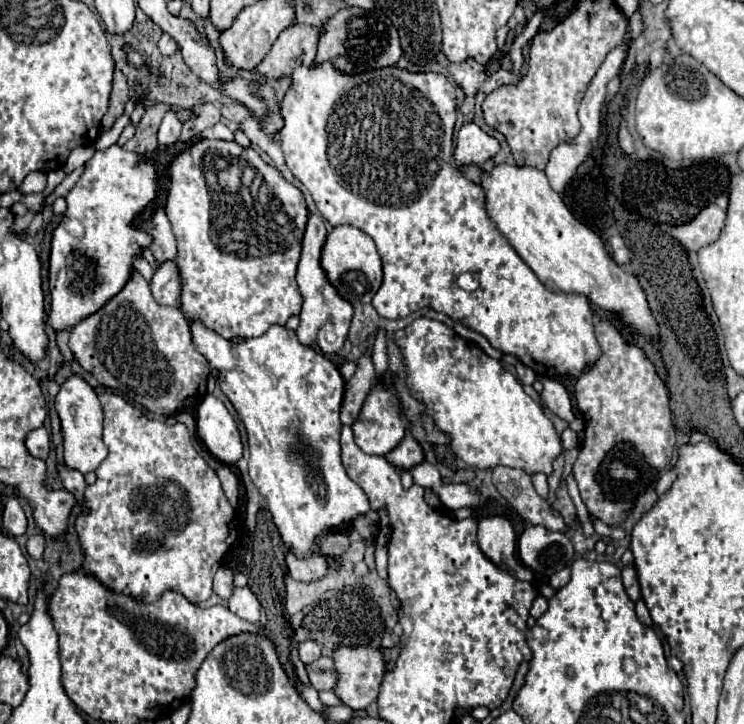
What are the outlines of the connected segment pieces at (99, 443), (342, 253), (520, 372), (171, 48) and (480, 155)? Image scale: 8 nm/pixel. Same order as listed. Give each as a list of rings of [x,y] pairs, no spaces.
[[[73,375],[61,385],[61,391],[55,399],[55,409],[61,419],[61,431],[63,431],[63,459],[65,467],[77,469],[79,473],[91,473],[95,471],[103,459],[107,457],[107,447],[101,439],[103,429],[103,409],[97,399],[97,393],[89,383],[85,383],[79,375]]]
[[[339,225],[333,227],[333,231],[327,235],[323,251],[321,251],[321,267],[327,273],[329,283],[337,289],[337,293],[349,301],[349,303],[369,303],[373,299],[373,295],[377,293],[379,285],[381,285],[381,259],[375,247],[375,241],[363,233],[357,227],[351,225]]]
[[[521,362],[515,367],[518,379],[523,385],[532,385],[534,383],[537,375],[531,368],[524,368],[527,366]]]
[[[163,33],[159,39],[159,51],[163,55],[173,55],[177,53],[177,41],[173,41],[173,37],[169,37],[169,33]]]
[[[467,123],[461,127],[457,135],[457,145],[453,149],[453,161],[457,167],[467,165],[483,165],[499,151],[499,143],[483,133],[475,123]]]

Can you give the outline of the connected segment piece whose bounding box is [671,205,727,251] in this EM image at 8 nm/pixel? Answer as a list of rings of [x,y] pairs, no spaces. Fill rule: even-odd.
[[[709,205],[693,221],[673,227],[671,231],[681,245],[685,245],[689,251],[697,251],[717,241],[717,237],[721,235],[721,229],[725,227],[725,217],[727,213],[721,207]]]

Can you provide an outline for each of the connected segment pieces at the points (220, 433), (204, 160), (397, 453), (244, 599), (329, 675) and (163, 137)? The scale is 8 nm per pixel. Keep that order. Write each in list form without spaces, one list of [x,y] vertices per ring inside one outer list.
[[[207,395],[197,409],[197,433],[221,463],[235,465],[241,459],[243,443],[239,429],[227,407],[215,395]]]
[[[201,139],[191,149],[181,153],[169,167],[169,195],[165,213],[177,239],[177,265],[183,279],[179,305],[191,321],[201,321],[207,329],[213,329],[217,335],[231,341],[235,337],[261,337],[271,325],[285,325],[291,315],[301,313],[303,297],[295,281],[295,271],[309,211],[303,195],[253,149],[245,151],[235,141],[227,143],[217,139]]]
[[[407,433],[405,439],[387,455],[387,459],[401,469],[411,469],[413,465],[419,465],[425,461],[425,453],[419,441],[411,433]]]
[[[237,587],[233,597],[229,599],[229,611],[249,623],[259,623],[261,603],[249,587]]]
[[[321,657],[305,667],[311,685],[321,691],[321,689],[333,689],[335,683],[335,671],[333,671],[333,661],[327,657]]]
[[[167,111],[165,117],[163,117],[163,123],[159,127],[159,135],[157,135],[159,147],[167,149],[169,145],[173,145],[173,143],[179,141],[179,135],[181,135],[181,121],[177,119],[175,113]]]

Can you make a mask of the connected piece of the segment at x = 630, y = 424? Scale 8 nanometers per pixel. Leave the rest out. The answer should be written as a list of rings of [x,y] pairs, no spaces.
[[[601,319],[595,327],[595,337],[601,347],[601,357],[591,371],[583,373],[575,383],[575,401],[585,421],[585,437],[571,473],[587,511],[607,525],[617,525],[633,509],[633,503],[607,499],[597,475],[601,461],[605,461],[609,451],[625,445],[643,455],[651,467],[661,471],[673,459],[675,427],[671,421],[667,389],[645,353],[635,345],[625,345],[619,329],[609,319]]]

